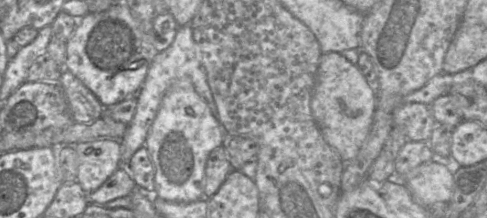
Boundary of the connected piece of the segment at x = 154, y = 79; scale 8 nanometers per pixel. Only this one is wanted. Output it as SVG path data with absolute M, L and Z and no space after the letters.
M191 25L179 26L171 45L153 56L151 66L146 79L136 94L137 108L133 119L127 125L127 129L120 139L122 148L122 165L126 165L132 155L144 146L150 127L157 115L161 101L166 92L172 87L181 89L194 89L206 102L215 118L219 120L217 107L207 82L207 74L201 62L198 46L193 39Z

